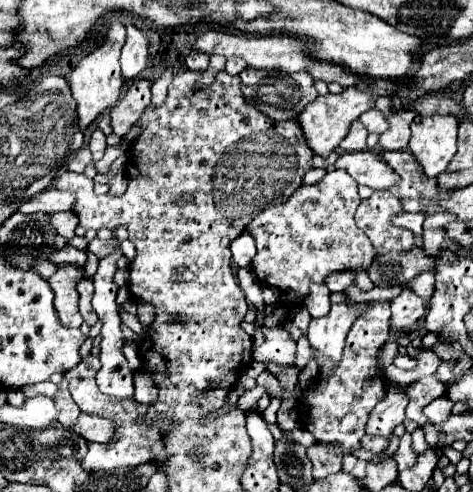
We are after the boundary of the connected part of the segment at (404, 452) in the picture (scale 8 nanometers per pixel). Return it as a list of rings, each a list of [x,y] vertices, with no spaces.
[[[404,433],[404,435],[400,437],[400,445],[398,445],[396,453],[394,453],[394,459],[396,459],[396,463],[398,463],[398,469],[400,469],[400,471],[402,471],[402,469],[408,469],[408,467],[412,467],[412,465],[414,465],[416,453],[412,453],[410,445],[412,445],[410,433]]]

